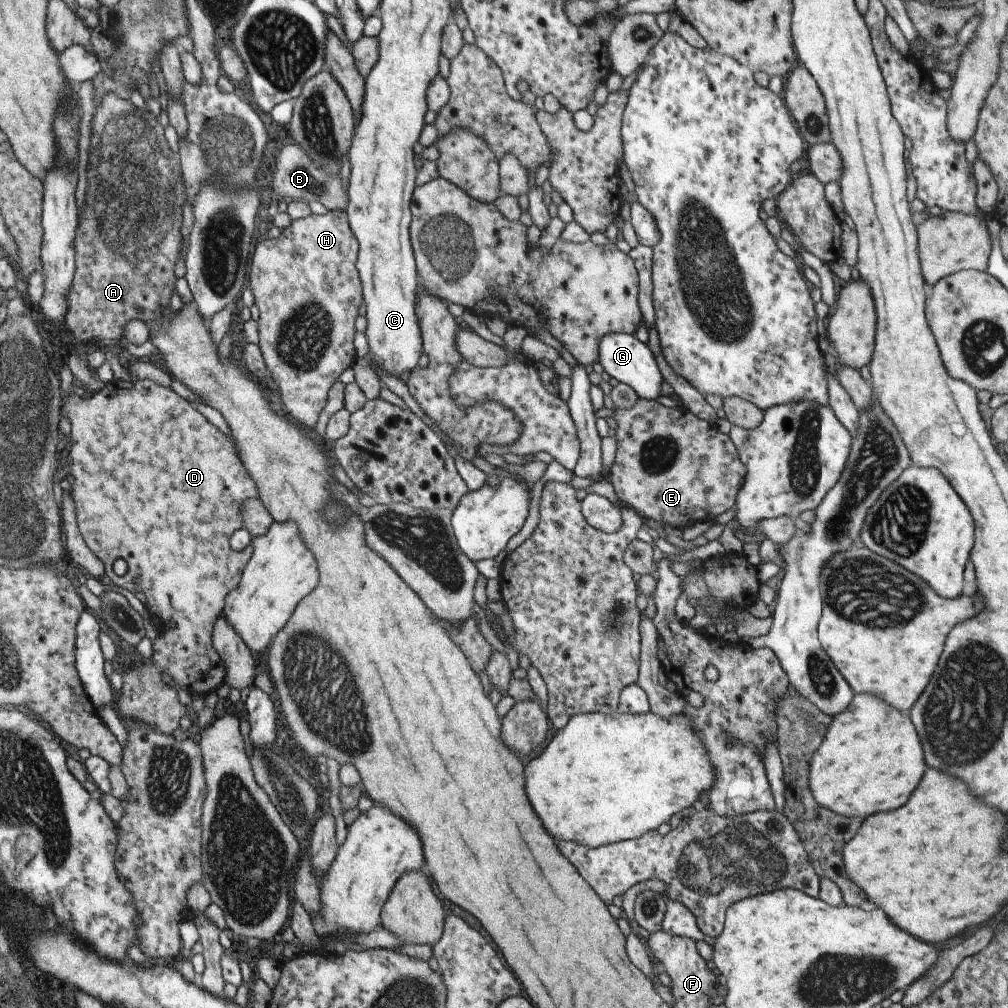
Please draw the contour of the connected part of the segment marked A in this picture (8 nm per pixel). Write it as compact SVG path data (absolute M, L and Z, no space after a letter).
M114 92L104 94L95 108L86 167L89 187L74 242L75 272L64 324L78 340L91 346L95 338L112 340L118 346L130 320L151 324L160 320L162 310L170 306L178 280L174 268L183 252L180 230L186 192L178 154L170 148L156 116Z

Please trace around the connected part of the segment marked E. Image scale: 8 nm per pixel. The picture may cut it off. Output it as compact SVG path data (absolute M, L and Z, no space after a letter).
M638 399L638 402L629 409L617 409L614 412L614 420L616 420L616 431L613 432L616 436L617 451L615 454L614 464L611 468L611 472L608 480L614 485L615 493L620 500L623 500L626 505L635 509L644 519L650 518L650 520L656 520L664 524L670 524L672 526L686 528L689 525L694 525L696 522L710 521L717 518L720 514L723 514L727 510L730 510L732 506L736 504L736 495L743 485L746 476L746 466L742 460L740 460L738 450L732 442L729 434L722 433L716 427L716 424L706 422L702 418L698 418L695 414L681 405L676 407L665 407L658 403L656 400Z

